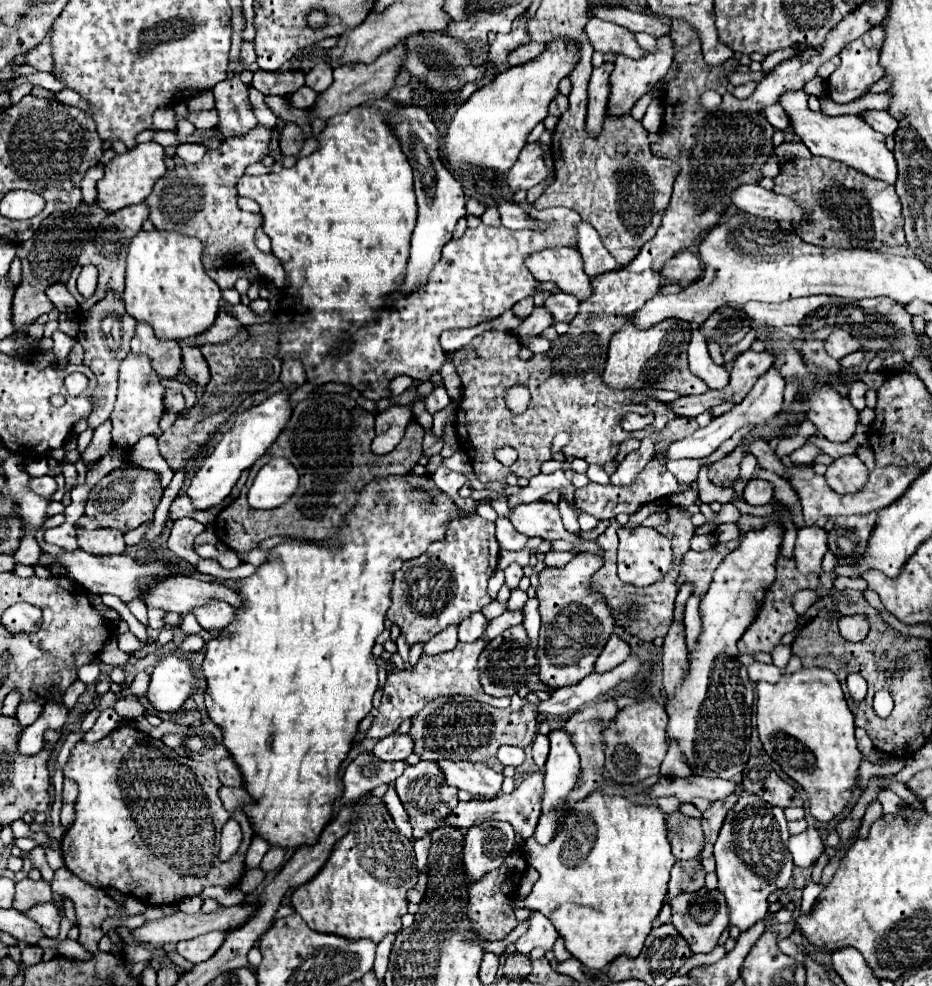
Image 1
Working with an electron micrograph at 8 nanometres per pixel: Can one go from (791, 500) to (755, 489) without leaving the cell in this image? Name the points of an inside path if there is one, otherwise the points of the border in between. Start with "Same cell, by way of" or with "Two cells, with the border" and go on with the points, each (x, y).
Two cells, with the border (755, 478), (757, 480), (767, 480), (767, 482), (770, 482), (773, 485), (774, 502)

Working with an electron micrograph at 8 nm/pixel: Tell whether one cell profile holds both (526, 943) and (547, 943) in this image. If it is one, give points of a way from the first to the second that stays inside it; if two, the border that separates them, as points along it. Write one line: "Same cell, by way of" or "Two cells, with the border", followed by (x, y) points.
Same cell, by way of (537, 941)

